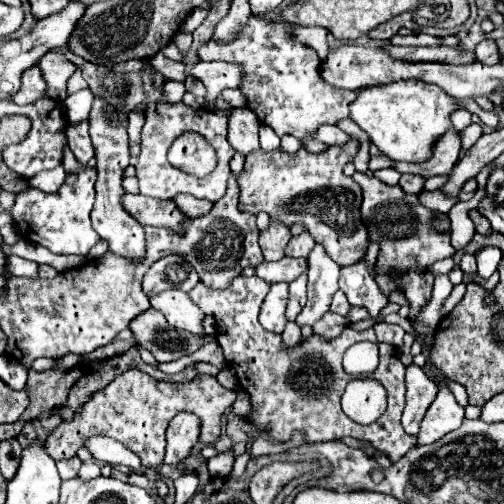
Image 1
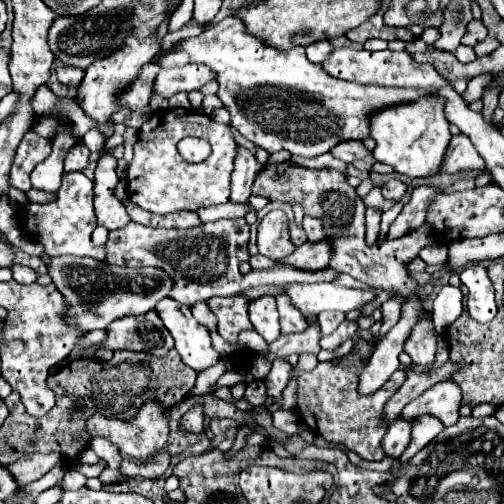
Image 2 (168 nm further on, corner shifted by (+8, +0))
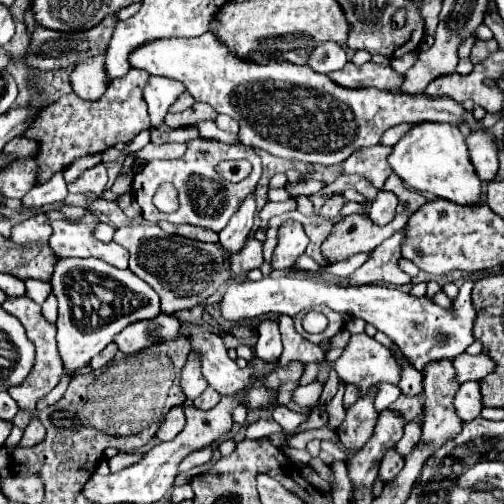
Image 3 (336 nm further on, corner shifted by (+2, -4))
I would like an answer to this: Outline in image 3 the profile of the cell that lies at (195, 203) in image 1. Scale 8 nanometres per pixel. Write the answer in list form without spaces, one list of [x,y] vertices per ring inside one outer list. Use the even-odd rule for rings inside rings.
[[[290,196],[286,202],[268,202],[264,206],[264,210],[260,212],[260,218],[264,222],[268,222],[272,216],[278,216],[278,214],[284,214],[284,212],[292,212],[292,210],[296,210],[296,198],[294,196]]]

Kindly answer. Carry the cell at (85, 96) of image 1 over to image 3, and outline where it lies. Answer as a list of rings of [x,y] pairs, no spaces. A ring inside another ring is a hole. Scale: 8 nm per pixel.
[[[62,172],[54,174],[48,182],[34,186],[24,198],[22,198],[22,206],[24,210],[40,210],[46,204],[54,204],[54,202],[62,202],[68,196],[68,188],[64,182]]]

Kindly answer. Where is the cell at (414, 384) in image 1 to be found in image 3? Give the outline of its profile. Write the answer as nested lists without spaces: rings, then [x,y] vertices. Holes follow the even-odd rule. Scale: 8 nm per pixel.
[[[388,450],[384,460],[382,460],[382,466],[380,466],[380,474],[378,478],[388,484],[390,480],[394,480],[394,476],[398,476],[398,472],[404,468],[404,458],[398,456],[394,450]]]

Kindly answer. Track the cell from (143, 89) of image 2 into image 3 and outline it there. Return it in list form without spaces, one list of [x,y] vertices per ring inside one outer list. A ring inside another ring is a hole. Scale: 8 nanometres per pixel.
[[[130,70],[126,76],[112,80],[106,94],[96,100],[88,102],[78,98],[74,92],[62,96],[60,100],[52,102],[38,120],[24,132],[26,138],[38,142],[38,184],[50,180],[54,172],[66,170],[72,162],[82,156],[104,152],[106,148],[128,142],[138,136],[142,130],[150,128],[150,118],[146,110],[146,102],[142,102],[142,88],[146,86],[150,74],[142,70]]]

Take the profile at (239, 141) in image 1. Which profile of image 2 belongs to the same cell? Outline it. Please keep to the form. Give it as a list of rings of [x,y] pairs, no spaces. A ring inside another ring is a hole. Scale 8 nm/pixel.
[[[238,146],[234,170],[232,170],[232,194],[230,194],[232,202],[240,202],[240,204],[248,202],[248,198],[252,194],[250,192],[252,182],[260,170],[262,170],[262,166],[256,162],[254,154],[248,148]]]

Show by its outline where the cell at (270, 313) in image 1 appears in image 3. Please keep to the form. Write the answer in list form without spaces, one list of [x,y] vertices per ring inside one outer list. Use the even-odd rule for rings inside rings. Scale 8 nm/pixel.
[[[264,320],[258,328],[258,344],[254,348],[256,358],[262,358],[264,364],[274,364],[278,362],[282,354],[282,340],[280,340],[280,330],[278,322]]]

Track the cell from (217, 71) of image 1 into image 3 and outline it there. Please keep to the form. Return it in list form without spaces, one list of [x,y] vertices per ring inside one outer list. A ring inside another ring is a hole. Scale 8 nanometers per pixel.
[[[150,76],[146,88],[142,90],[142,98],[148,106],[152,126],[158,126],[164,122],[168,108],[180,96],[180,92],[184,92],[184,84],[162,76]]]

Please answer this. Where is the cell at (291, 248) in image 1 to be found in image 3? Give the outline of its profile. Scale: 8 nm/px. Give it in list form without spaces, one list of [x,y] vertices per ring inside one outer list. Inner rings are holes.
[[[286,222],[280,228],[280,238],[278,238],[278,246],[272,254],[270,266],[274,270],[284,270],[290,268],[296,258],[306,250],[308,246],[308,236],[302,230],[302,226],[298,222]]]

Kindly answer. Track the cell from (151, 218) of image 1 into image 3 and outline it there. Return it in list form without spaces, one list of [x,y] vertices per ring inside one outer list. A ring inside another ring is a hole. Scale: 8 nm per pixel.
[[[174,226],[174,234],[180,234],[184,238],[192,238],[192,240],[200,240],[200,242],[218,242],[218,234],[206,228],[198,228],[198,226]]]

